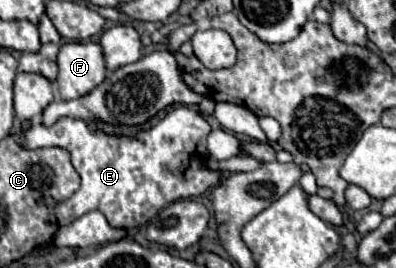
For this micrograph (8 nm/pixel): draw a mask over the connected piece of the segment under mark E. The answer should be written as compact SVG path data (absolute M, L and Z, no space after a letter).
M175 106L155 126L151 126L149 130L141 130L135 136L117 136L101 130L91 130L89 124L79 118L61 118L53 126L43 126L39 120L33 120L23 134L23 144L25 146L59 146L71 154L73 168L81 176L81 188L65 202L55 202L53 198L41 198L39 202L55 210L55 216L61 226L73 222L75 218L91 210L99 210L113 228L131 230L131 228L143 228L167 204L181 198L197 198L199 194L219 184L223 172L207 168L207 160L209 160L207 134L209 132L211 132L211 126L199 110L189 106Z

